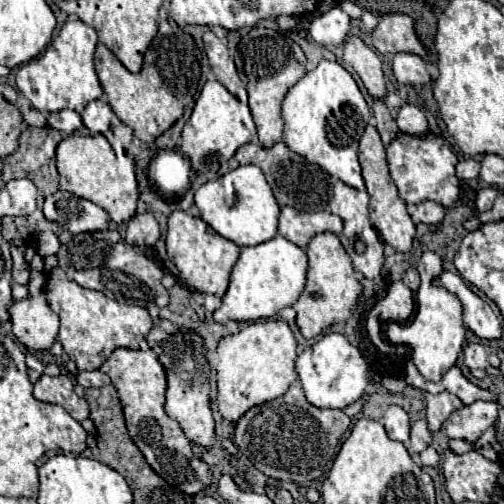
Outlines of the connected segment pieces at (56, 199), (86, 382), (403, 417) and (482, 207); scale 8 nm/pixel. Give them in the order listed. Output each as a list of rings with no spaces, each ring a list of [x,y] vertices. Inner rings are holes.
[[[56,191],[44,199],[44,217],[72,235],[106,229],[110,221],[102,207],[68,191]]]
[[[94,369],[94,371],[80,371],[76,375],[76,381],[82,387],[104,387],[104,385],[110,383],[110,377],[106,373],[102,373],[102,371]]]
[[[390,405],[386,415],[382,417],[382,423],[386,427],[386,433],[390,439],[394,441],[402,441],[406,443],[408,441],[408,435],[410,435],[410,419],[408,419],[408,413],[398,407],[398,405]]]
[[[486,187],[486,189],[482,189],[482,191],[478,193],[478,197],[476,197],[476,209],[478,209],[480,213],[490,211],[492,205],[494,205],[496,195],[498,195],[498,191],[496,191],[494,187]]]

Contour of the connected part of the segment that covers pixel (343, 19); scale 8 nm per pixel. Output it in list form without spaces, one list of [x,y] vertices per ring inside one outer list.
[[[338,7],[312,19],[312,23],[308,27],[312,39],[320,45],[344,43],[348,37],[348,29],[350,29],[350,17],[344,11],[340,11]]]

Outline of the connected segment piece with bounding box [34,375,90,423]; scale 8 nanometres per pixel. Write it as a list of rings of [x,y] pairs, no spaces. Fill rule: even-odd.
[[[42,375],[40,381],[34,385],[34,397],[38,401],[64,407],[78,423],[90,417],[88,401],[74,393],[74,385],[66,375],[58,375],[58,377]]]

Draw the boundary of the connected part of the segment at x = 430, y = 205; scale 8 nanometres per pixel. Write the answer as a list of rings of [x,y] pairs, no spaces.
[[[422,201],[420,205],[410,207],[412,219],[420,219],[422,223],[430,223],[430,225],[438,225],[444,219],[444,215],[446,215],[446,209],[436,201]]]

